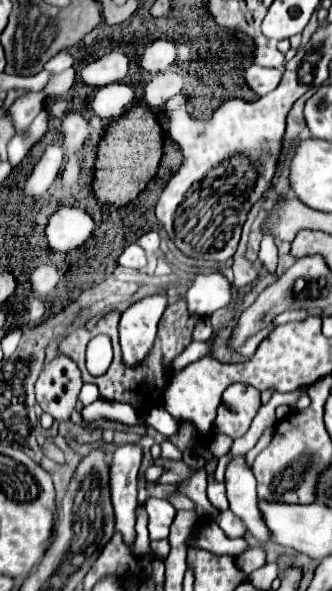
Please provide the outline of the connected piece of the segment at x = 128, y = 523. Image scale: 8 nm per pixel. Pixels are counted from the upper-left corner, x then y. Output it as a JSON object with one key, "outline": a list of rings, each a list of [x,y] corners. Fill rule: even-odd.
{"outline":[[[124,444],[114,452],[110,466],[110,492],[116,512],[116,530],[122,532],[124,542],[128,542],[130,546],[136,540],[136,478],[142,458],[144,448],[140,444]]]}

